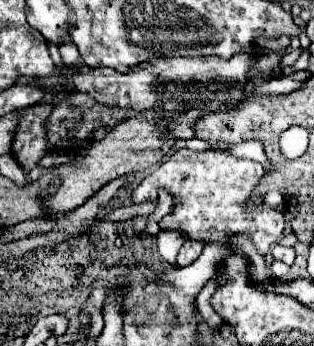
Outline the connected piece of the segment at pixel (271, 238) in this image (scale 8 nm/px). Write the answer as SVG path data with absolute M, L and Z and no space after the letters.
M182 149L148 175L132 191L132 199L134 203L156 201L160 187L170 189L174 195L174 209L160 221L162 229L178 229L188 239L204 243L228 243L234 235L246 235L256 243L262 255L268 255L270 245L276 243L284 231L284 215L272 211L264 203L256 209L246 209L246 203L262 177L264 167L252 159L224 155L222 151L194 153Z

